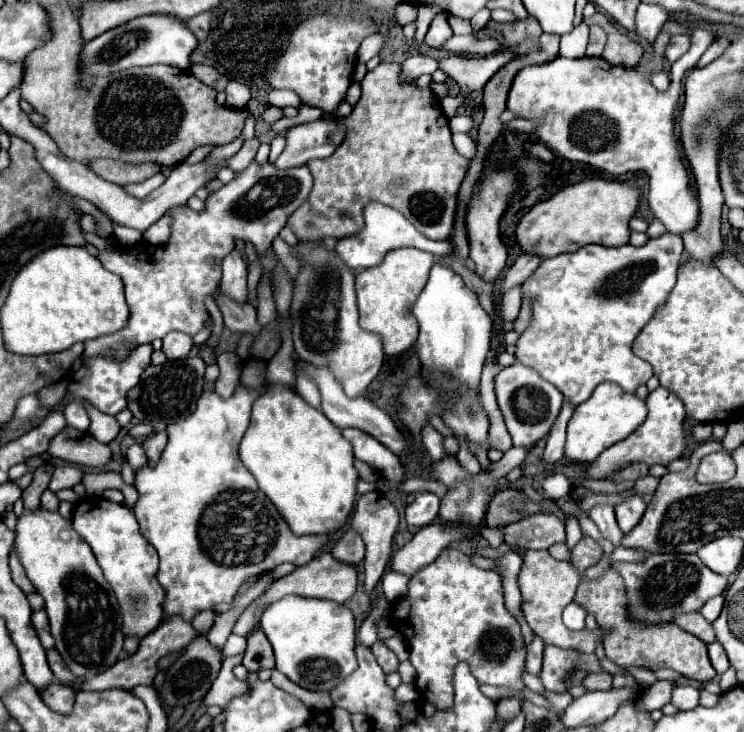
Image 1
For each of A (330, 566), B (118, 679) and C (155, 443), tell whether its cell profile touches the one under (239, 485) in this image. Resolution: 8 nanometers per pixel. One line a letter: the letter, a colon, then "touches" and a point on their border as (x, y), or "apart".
A: touches (311, 560)
B: touches (177, 614)
C: touches (162, 452)

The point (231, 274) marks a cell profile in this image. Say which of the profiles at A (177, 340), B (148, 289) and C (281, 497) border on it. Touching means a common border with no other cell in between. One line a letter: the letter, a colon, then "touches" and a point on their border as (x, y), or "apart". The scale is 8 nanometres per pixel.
A: apart
B: touches (220, 266)
C: apart

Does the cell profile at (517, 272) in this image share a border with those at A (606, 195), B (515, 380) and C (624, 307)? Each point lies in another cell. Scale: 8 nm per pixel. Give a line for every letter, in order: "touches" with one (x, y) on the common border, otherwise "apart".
A: touches (534, 253)
B: apart
C: touches (533, 272)

